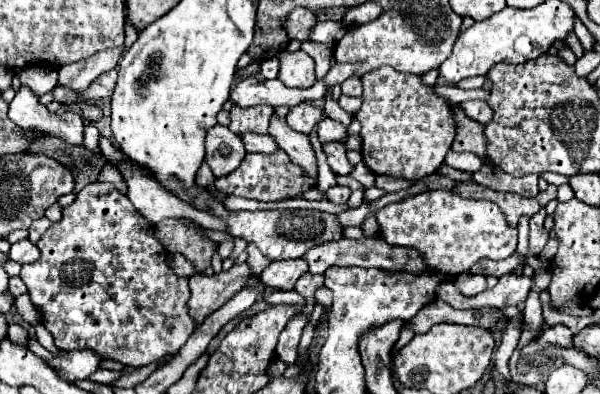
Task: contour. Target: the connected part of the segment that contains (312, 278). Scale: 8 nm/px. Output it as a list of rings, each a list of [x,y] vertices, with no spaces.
[[[306,272],[306,274],[298,279],[294,289],[298,290],[302,296],[306,296],[306,305],[297,315],[311,315],[314,304],[316,304],[316,300],[314,300],[314,290],[316,290],[318,286],[322,286],[322,284],[324,284],[324,276],[322,276],[322,274],[310,274],[310,272]]]

